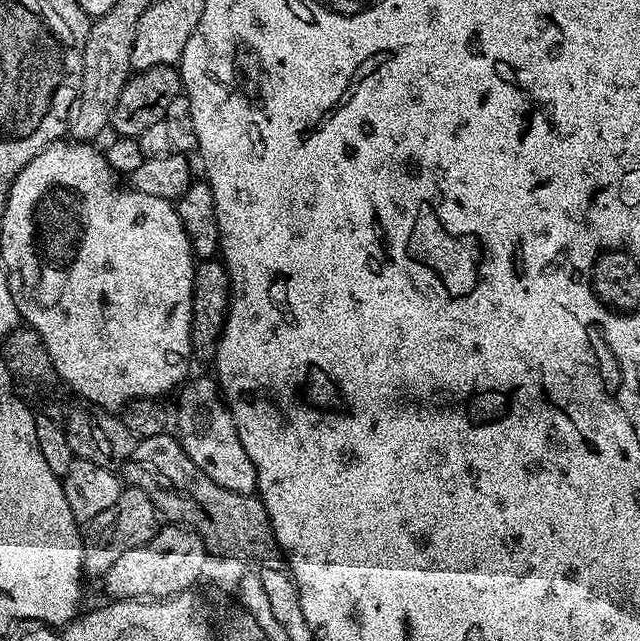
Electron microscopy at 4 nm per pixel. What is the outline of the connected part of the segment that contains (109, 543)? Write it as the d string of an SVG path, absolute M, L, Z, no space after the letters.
M128 486L121 491L118 502L110 506L110 510L102 510L98 518L87 521L82 532L84 545L84 576L102 578L126 554L126 550L134 550L150 538L154 538L162 524L162 516L156 507L156 501L141 488Z

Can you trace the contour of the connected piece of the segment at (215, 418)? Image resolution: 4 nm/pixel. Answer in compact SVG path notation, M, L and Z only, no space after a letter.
M215 379L192 380L179 389L180 401L174 412L174 435L180 441L182 450L218 486L226 486L226 490L234 490L234 494L253 495L256 492L256 467L250 462L250 454L246 454L246 446L238 438L236 423L222 399L222 393Z

